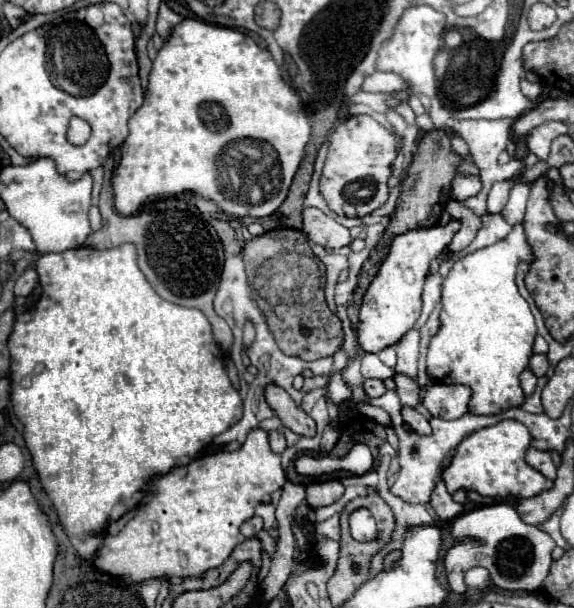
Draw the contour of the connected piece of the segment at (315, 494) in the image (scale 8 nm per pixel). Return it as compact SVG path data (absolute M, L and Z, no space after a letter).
M338 480L328 482L314 482L306 486L306 502L312 508L322 508L334 504L344 494L344 486Z

